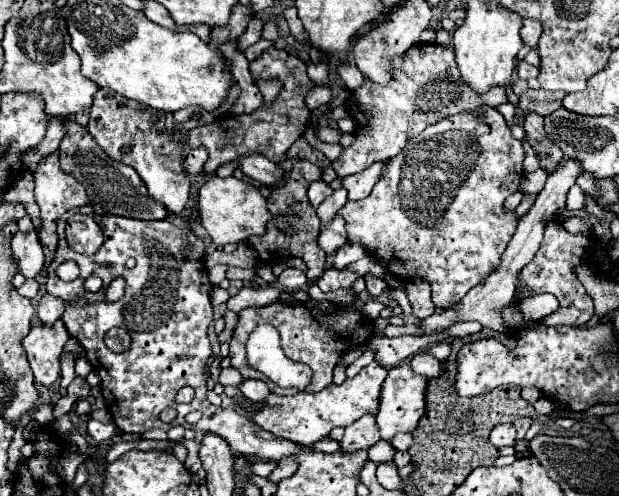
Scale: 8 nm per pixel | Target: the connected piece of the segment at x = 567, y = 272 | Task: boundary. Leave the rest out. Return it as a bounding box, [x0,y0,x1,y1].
[517,220,599,326]

